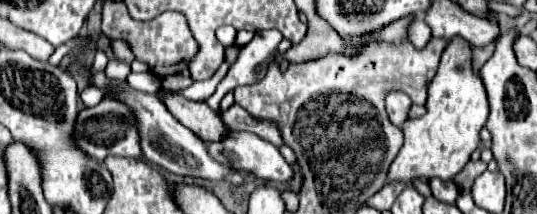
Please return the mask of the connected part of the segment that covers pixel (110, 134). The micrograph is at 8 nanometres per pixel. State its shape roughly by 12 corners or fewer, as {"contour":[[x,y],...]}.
{"contour":[[104,99],[80,111],[74,137],[98,161],[142,157],[134,115]]}

